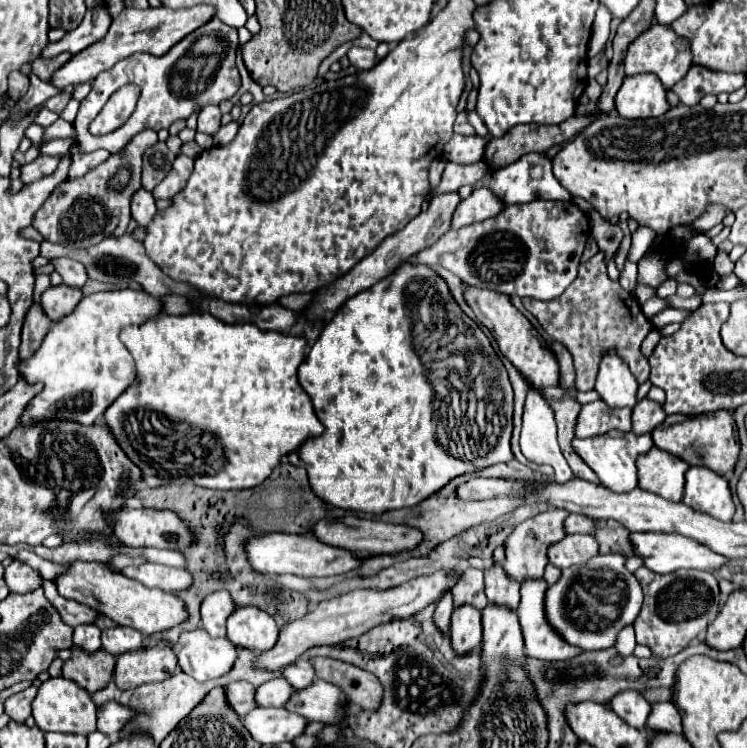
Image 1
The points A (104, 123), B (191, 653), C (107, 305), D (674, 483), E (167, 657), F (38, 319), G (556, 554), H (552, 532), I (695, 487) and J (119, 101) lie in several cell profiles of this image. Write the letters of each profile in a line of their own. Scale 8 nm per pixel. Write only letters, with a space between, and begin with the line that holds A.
A J
B
C
D
E
F
G
H
I

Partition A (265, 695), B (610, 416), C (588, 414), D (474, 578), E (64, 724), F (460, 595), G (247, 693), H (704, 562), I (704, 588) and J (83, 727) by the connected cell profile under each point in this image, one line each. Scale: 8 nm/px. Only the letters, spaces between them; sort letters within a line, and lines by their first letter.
A
B C
D F
E J
G
H
I

